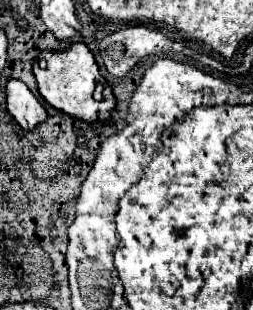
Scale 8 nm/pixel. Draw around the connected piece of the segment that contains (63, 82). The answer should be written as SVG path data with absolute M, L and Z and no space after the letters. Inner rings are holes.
M73 44L67 52L41 52L39 60L33 64L33 74L39 84L39 94L53 108L87 124L95 124L95 122L111 124L111 112L115 110L117 100L109 84L101 76L91 50L85 44ZM97 84L103 86L101 98L95 98Z

